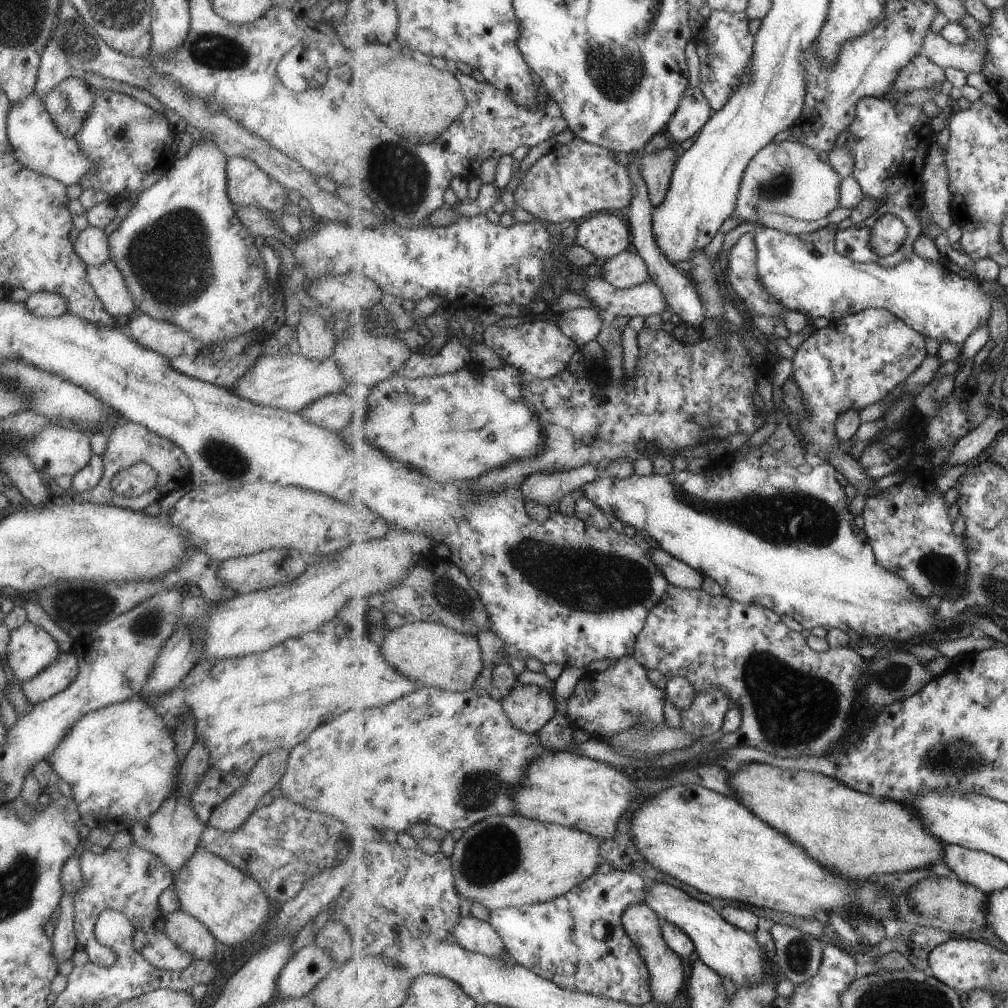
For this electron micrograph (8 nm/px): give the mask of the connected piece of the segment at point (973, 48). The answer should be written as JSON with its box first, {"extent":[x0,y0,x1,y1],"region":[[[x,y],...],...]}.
{"extent":[921,14,988,73],"region":[[[965,14],[959,22],[965,32],[968,41],[962,45],[954,45],[939,32],[928,32],[921,54],[929,57],[935,64],[947,68],[962,69],[966,73],[981,72],[986,63],[988,52],[987,37],[984,26],[976,18]]]}

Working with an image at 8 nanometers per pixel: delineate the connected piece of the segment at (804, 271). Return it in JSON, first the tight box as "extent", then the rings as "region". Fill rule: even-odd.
{"extent":[755,225,996,345],"region":[[[756,225],[755,246],[757,246],[757,272],[764,287],[784,305],[793,311],[802,312],[806,317],[815,319],[823,316],[829,321],[841,320],[846,316],[861,312],[869,307],[887,309],[923,336],[962,345],[981,325],[989,322],[992,304],[995,302],[996,290],[993,282],[963,278],[951,272],[943,265],[944,257],[934,262],[927,262],[921,256],[913,254],[910,259],[894,267],[884,267],[877,263],[862,263],[843,256],[836,249],[836,234],[839,226],[827,225],[812,233],[800,235],[787,234],[763,225]]]}

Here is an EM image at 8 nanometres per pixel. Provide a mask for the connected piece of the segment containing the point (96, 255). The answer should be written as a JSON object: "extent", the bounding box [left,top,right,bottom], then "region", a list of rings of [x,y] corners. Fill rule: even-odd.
{"extent":[72,225,109,265],"region":[[[87,225],[72,243],[85,265],[98,265],[109,259],[108,237],[100,228]]]}

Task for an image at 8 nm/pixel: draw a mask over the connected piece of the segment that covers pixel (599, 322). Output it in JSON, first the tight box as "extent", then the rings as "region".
{"extent":[558,306,606,346],"region":[[[597,306],[591,308],[576,307],[558,313],[558,325],[561,330],[577,342],[579,346],[587,344],[589,340],[597,338],[603,330],[606,318],[597,310]]]}

